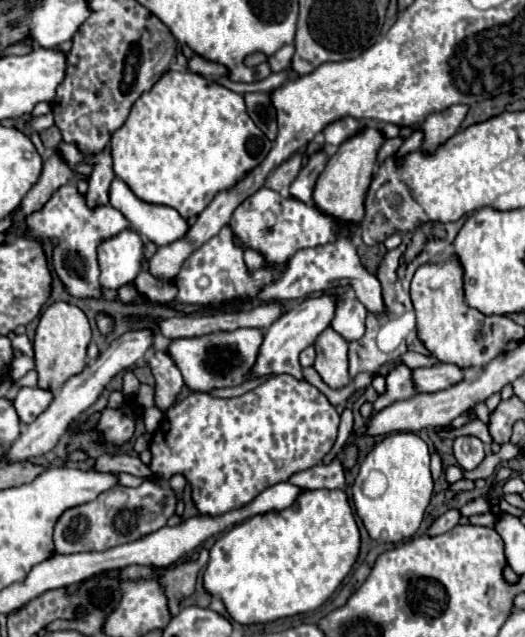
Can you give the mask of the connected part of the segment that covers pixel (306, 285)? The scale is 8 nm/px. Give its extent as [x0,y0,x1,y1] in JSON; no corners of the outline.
[243,235,385,313]

